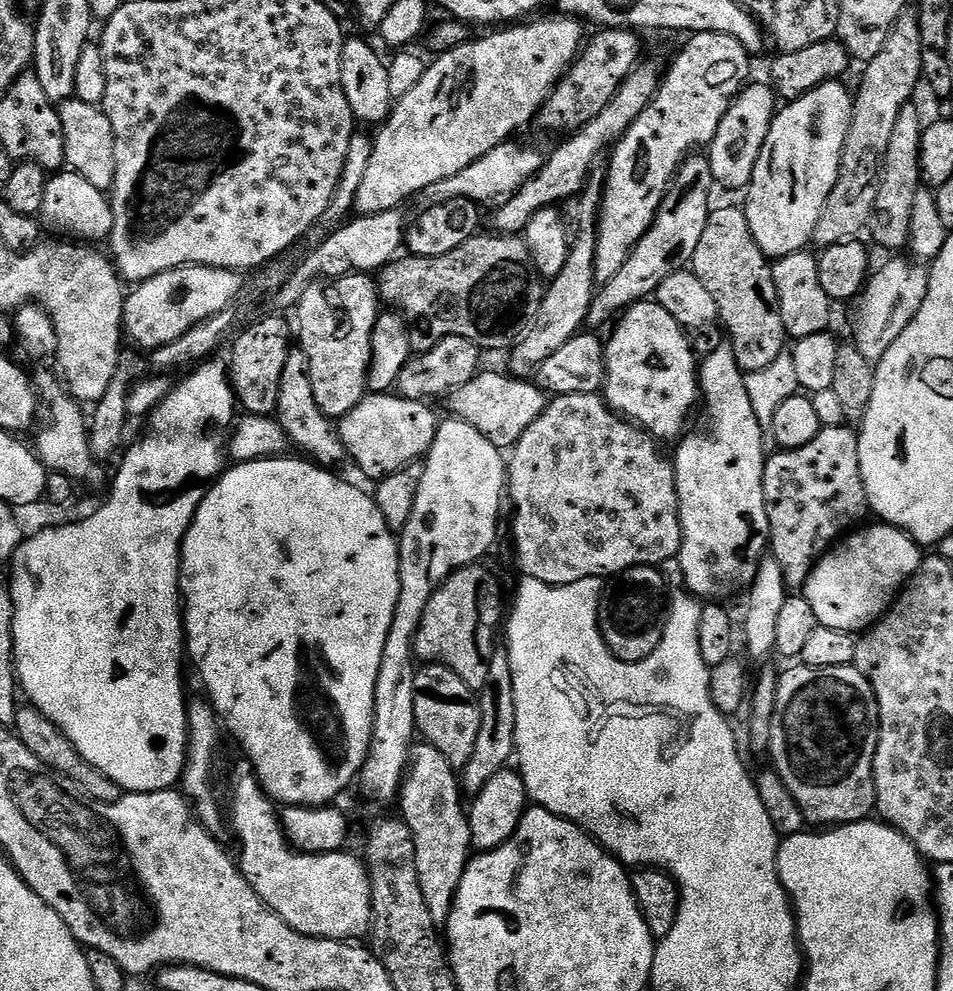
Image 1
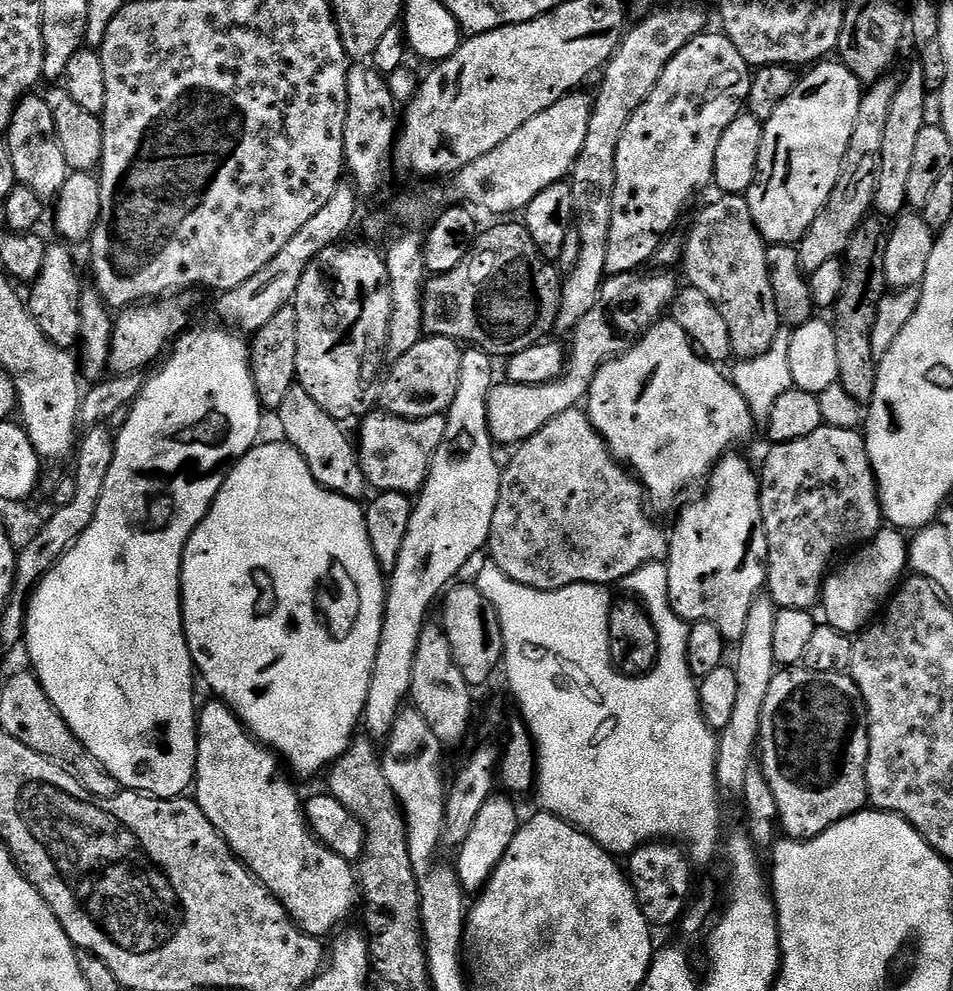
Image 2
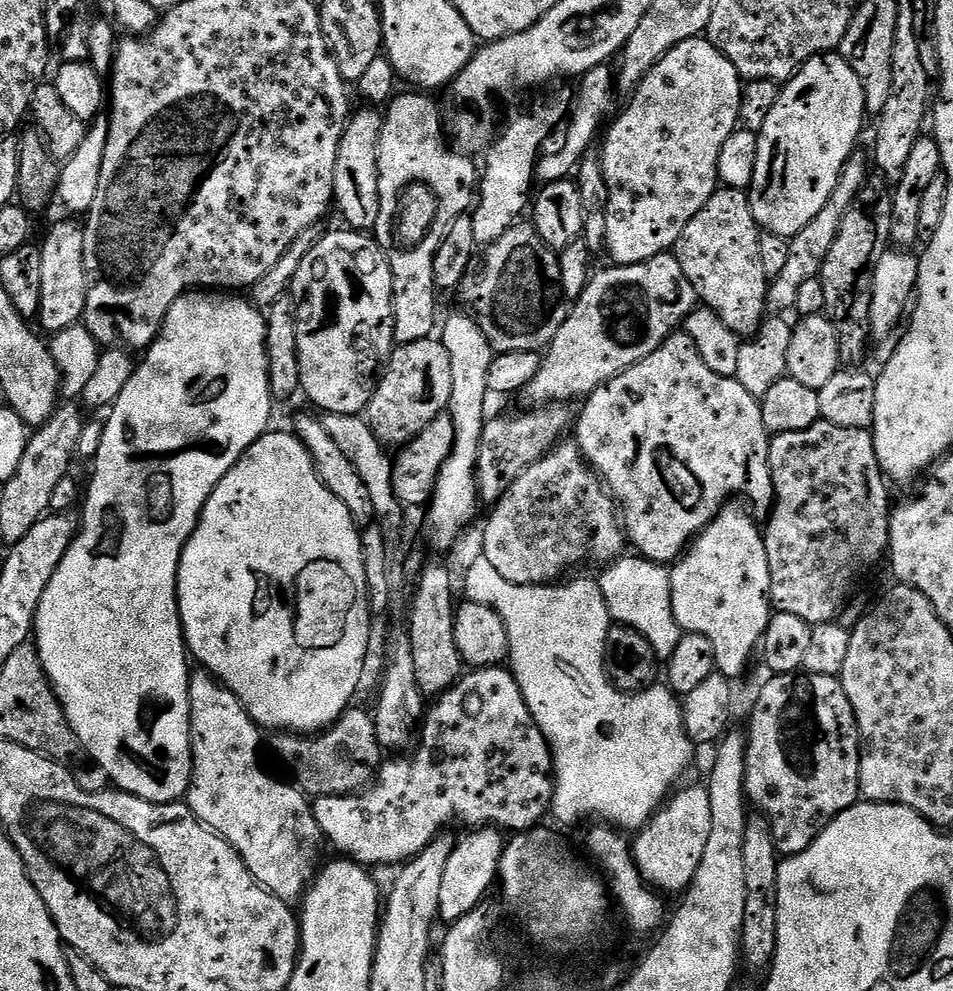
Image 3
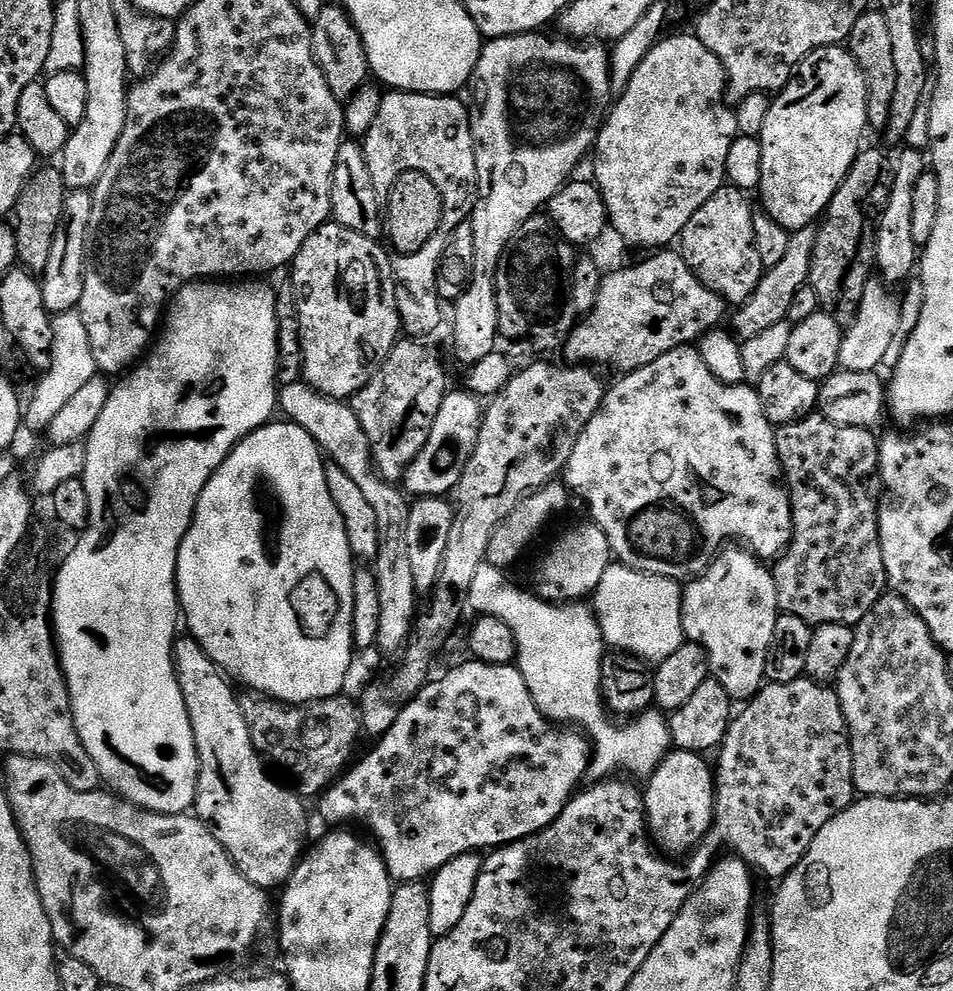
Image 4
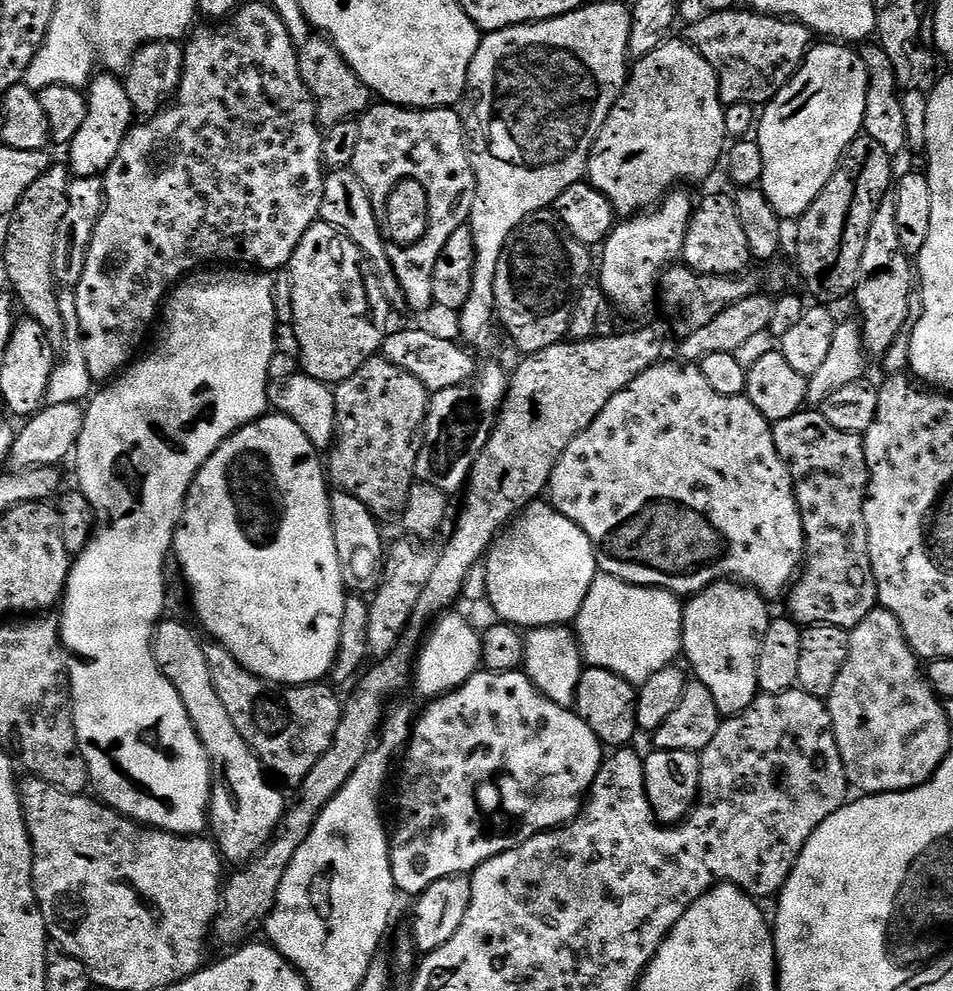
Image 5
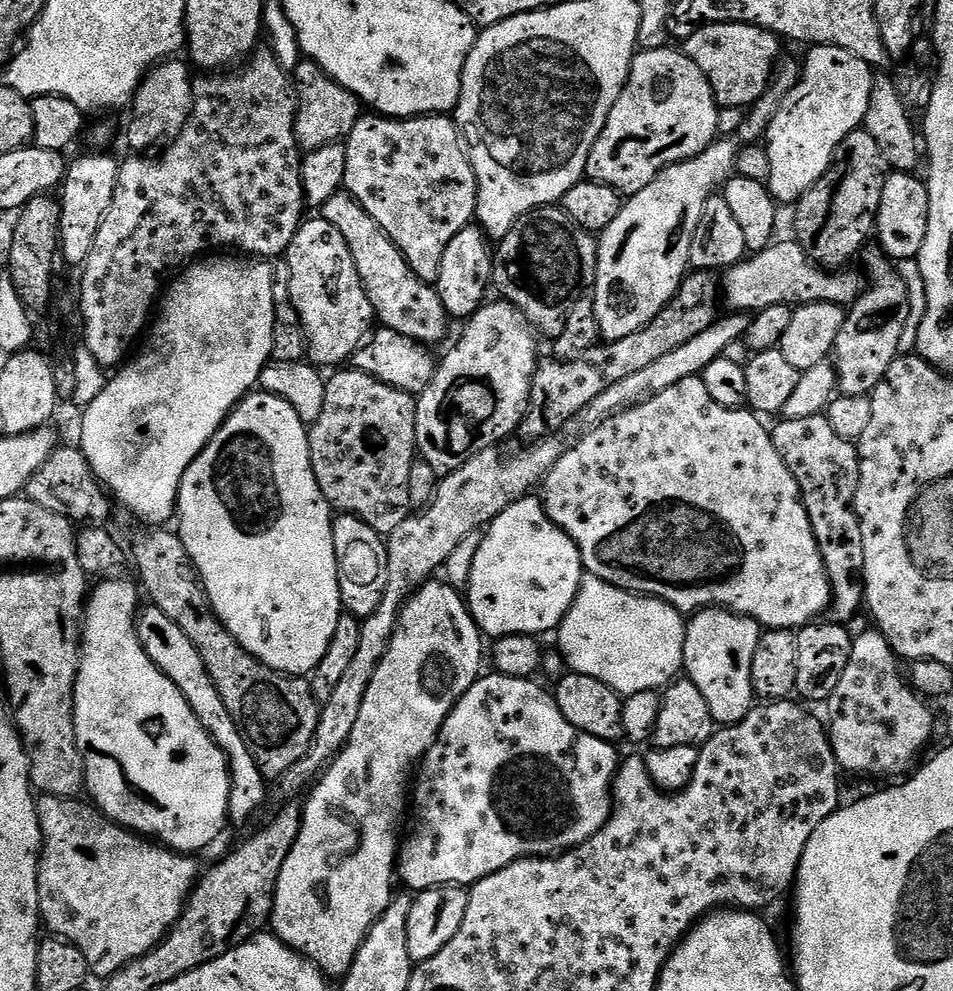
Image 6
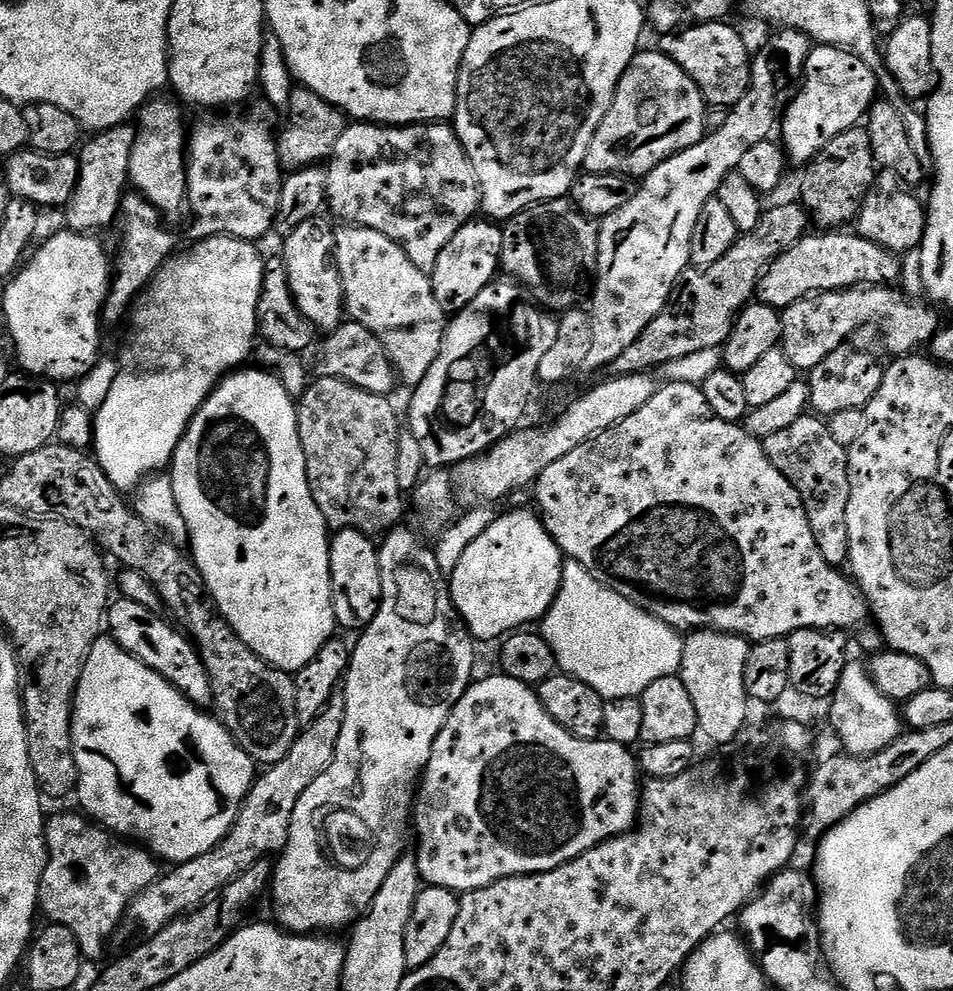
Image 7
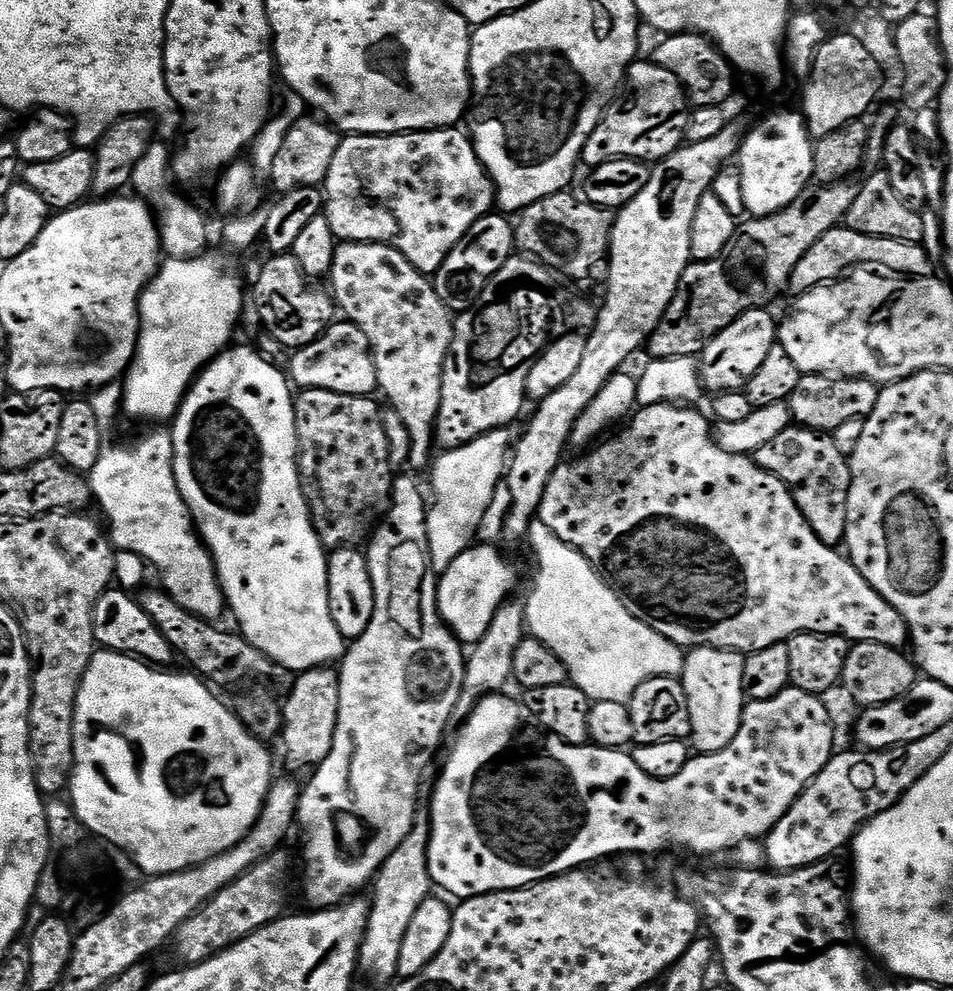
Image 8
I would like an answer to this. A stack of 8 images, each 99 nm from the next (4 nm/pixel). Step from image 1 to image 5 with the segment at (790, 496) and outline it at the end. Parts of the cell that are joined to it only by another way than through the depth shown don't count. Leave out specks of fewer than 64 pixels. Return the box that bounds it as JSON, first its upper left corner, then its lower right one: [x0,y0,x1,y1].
[772,410,878,629]

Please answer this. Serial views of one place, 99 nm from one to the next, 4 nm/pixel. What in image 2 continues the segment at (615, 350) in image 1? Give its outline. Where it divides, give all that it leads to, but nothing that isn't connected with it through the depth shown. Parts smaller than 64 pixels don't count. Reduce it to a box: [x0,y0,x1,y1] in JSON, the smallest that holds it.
[586,318,754,512]

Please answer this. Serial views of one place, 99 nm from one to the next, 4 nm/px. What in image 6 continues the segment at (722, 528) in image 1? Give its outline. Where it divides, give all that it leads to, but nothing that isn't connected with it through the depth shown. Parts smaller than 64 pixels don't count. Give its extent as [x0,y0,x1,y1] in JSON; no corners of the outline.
[684,608,762,725]

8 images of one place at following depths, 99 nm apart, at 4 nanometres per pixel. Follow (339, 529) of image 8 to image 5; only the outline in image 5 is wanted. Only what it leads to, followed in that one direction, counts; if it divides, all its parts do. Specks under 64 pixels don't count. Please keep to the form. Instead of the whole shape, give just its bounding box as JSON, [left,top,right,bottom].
[326,355,430,518]

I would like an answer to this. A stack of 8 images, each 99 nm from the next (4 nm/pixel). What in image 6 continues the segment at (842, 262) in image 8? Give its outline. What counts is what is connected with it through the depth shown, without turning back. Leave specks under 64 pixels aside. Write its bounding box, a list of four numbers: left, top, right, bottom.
[722,238,862,314]

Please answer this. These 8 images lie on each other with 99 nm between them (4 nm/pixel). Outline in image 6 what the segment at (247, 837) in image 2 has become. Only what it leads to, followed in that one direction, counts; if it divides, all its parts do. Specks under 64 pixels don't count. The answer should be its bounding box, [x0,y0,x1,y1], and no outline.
[136,606,266,821]

